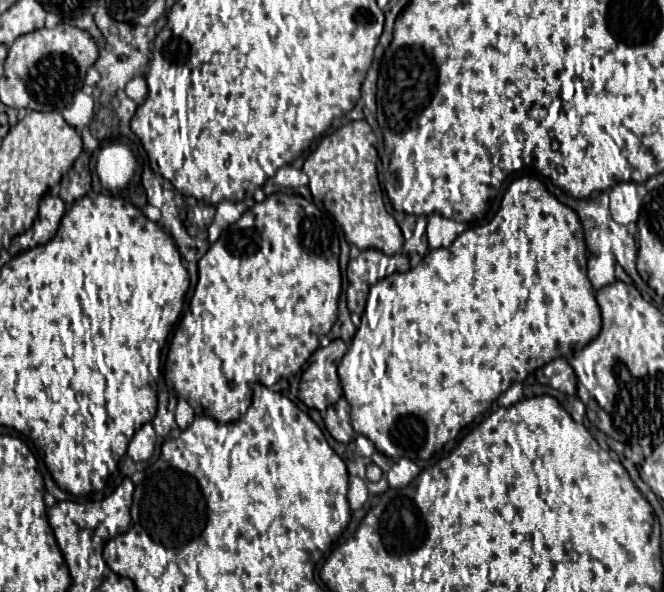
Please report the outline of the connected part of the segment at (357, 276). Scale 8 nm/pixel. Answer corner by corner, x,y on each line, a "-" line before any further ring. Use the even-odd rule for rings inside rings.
367,249
356,259
349,261
347,266
348,288
346,290
347,307
353,314
363,314
369,288
393,274
409,269
409,258
405,254
385,255
378,249

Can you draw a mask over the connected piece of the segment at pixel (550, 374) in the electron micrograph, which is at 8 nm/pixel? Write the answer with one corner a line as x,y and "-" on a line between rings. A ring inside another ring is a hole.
557,358
537,370
537,380
565,394
575,394
577,390
577,376
565,358

